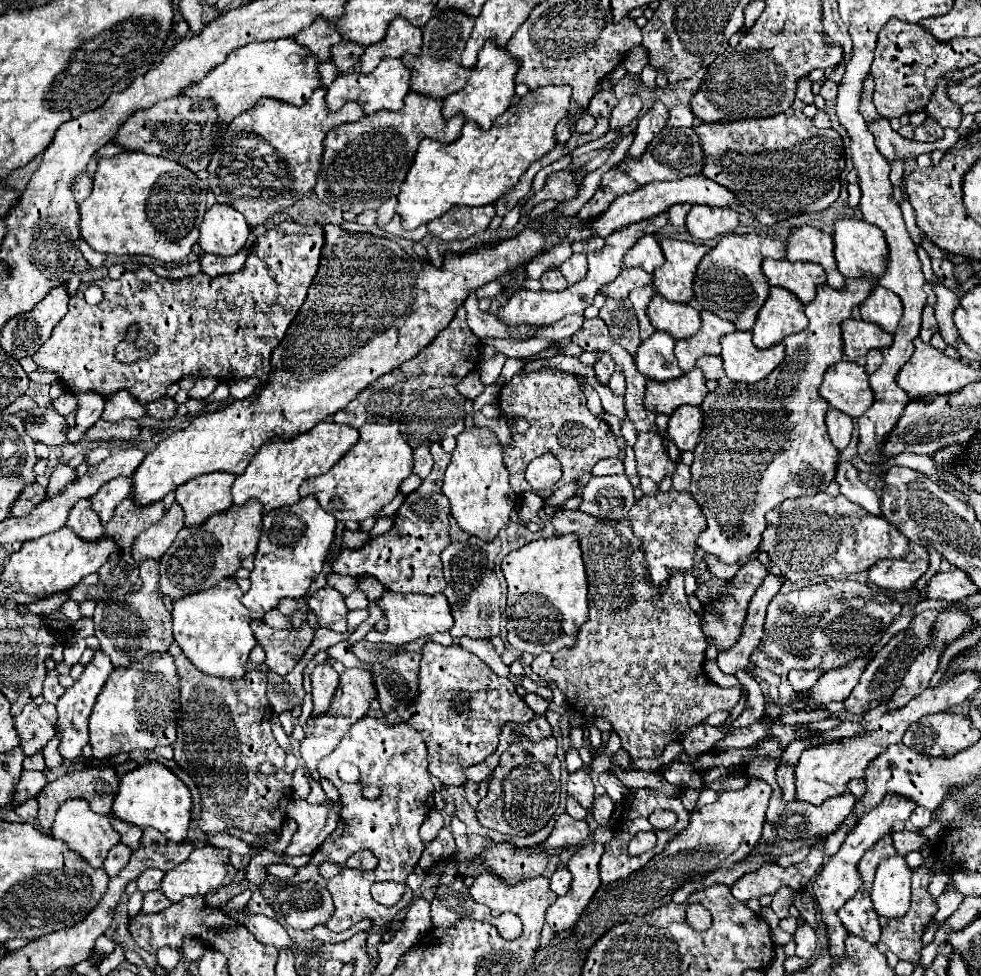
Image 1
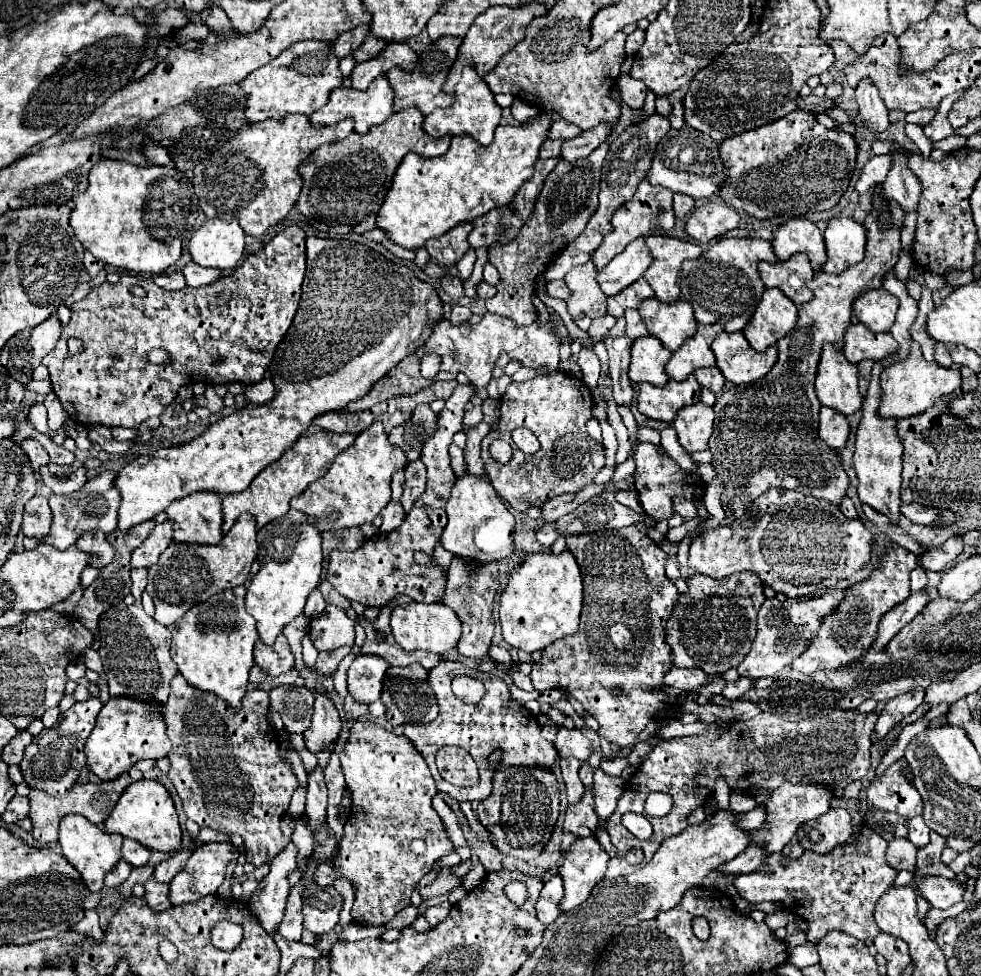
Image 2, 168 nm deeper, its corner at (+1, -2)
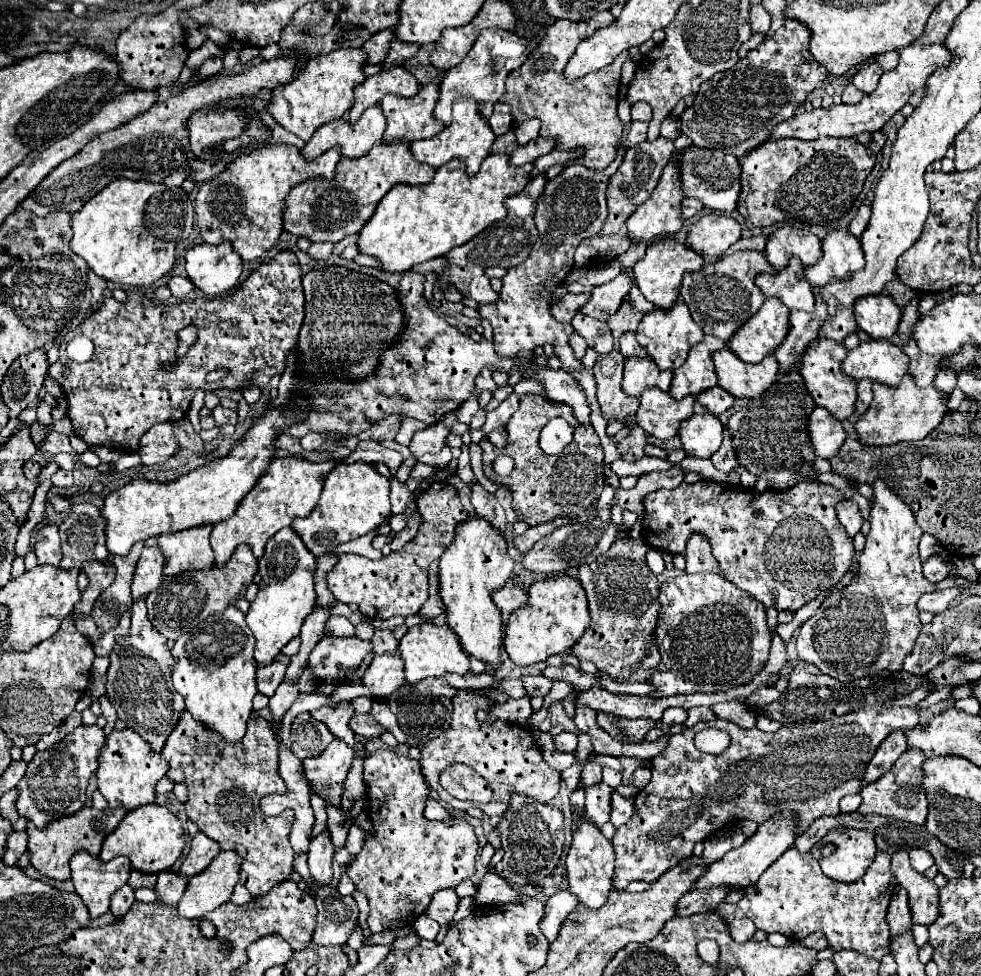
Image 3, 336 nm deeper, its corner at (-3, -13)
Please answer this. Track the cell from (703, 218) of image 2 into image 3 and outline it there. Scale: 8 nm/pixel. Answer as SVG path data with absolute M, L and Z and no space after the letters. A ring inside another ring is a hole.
M706 214L696 220L686 236L686 244L704 256L722 256L740 240L740 224L732 216Z

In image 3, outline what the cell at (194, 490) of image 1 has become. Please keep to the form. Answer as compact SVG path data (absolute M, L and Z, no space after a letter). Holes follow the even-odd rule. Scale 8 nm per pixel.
M212 526L190 528L158 538L158 548L164 554L164 576L176 576L186 570L208 570L214 566L214 552L210 548Z

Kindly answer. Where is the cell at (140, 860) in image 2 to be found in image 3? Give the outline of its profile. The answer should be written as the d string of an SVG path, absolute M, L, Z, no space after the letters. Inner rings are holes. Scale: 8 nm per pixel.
M132 870L128 884L132 886L132 890L138 890L138 888L154 888L156 886L156 874L144 874L144 872Z

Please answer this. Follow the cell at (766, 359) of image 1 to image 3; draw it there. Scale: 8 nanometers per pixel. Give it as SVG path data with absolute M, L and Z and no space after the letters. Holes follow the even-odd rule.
M728 348L712 354L718 386L736 398L758 398L776 380L778 362L774 356L766 356L758 364L746 364L738 360Z

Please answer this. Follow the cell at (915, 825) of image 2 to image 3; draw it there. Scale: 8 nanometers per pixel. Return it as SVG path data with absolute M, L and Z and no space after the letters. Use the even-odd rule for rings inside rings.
M914 848L912 852L910 852L910 864L912 864L912 868L916 870L916 872L924 872L924 870L928 870L932 864L934 864L934 858L930 856L930 852L926 852L926 850L922 850L922 848Z

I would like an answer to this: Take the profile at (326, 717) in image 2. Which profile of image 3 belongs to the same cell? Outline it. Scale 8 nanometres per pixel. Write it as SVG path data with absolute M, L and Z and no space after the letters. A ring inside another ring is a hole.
M338 738L324 750L322 756L304 760L304 778L310 784L310 792L340 808L344 780L352 768L352 760L354 750Z

